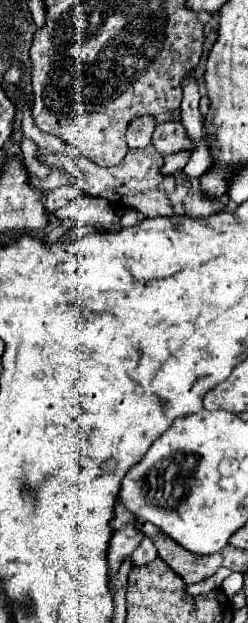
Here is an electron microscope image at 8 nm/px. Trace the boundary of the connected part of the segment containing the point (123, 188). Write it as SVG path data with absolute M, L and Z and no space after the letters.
M17 93L17 107L23 109L23 135L33 139L37 143L37 161L45 163L49 169L59 169L69 175L69 181L83 193L91 197L103 197L111 201L117 207L123 209L135 209L141 211L145 217L171 217L171 215L189 215L189 217L205 217L213 213L221 213L229 199L227 195L213 199L207 197L201 189L199 179L189 179L185 173L177 171L173 175L163 175L163 157L157 155L157 149L153 145L147 145L145 149L131 149L125 159L115 167L99 167L93 161L85 157L69 157L59 155L59 139L41 133L31 117L31 109L23 103L21 95Z

